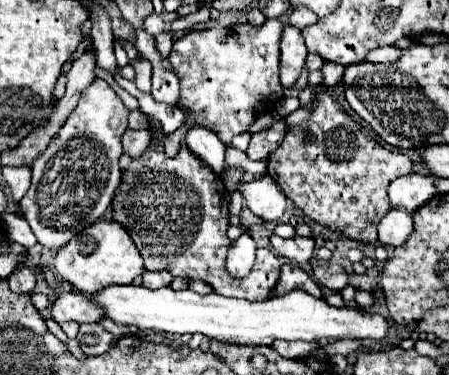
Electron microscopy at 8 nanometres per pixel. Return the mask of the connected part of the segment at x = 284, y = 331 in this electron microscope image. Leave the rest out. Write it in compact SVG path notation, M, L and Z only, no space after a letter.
M113 286L107 294L107 316L117 324L135 324L139 330L157 330L167 334L205 334L231 344L265 344L271 346L273 340L307 340L327 346L335 340L345 338L373 338L381 340L387 334L387 320L379 314L361 314L355 308L333 308L325 300L309 296L307 292L293 290L283 296L273 296L261 302L249 302L239 298L227 298L221 294L201 296L193 290L173 290L159 288L149 290L145 286Z

